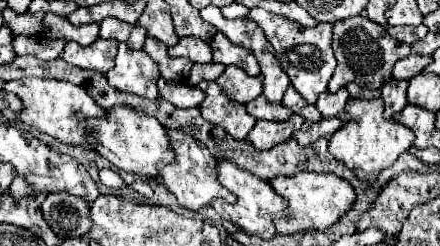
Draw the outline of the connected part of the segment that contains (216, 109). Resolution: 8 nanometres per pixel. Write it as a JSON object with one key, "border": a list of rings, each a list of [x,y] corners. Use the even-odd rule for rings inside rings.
{"border":[[[199,82],[199,88],[205,92],[205,100],[199,106],[203,118],[215,126],[221,126],[235,140],[243,140],[249,130],[255,126],[255,118],[251,118],[243,104],[231,102],[219,88],[217,82]]]}

